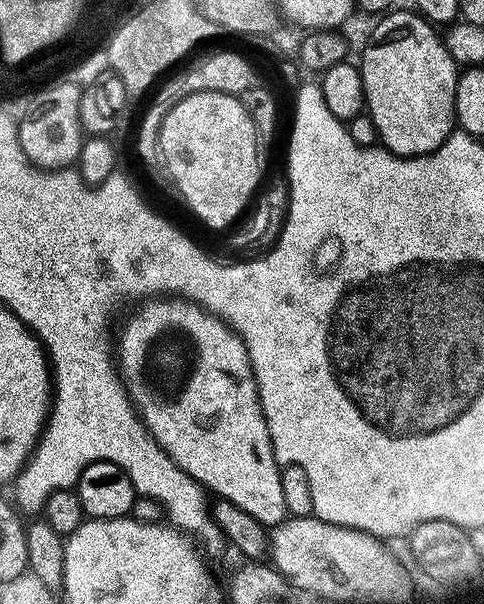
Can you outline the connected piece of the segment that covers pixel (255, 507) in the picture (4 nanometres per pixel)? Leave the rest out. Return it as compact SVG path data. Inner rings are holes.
M150 297L140 304L141 307L125 324L121 327L121 336L115 339L115 366L121 376L122 383L125 384L125 391L129 395L130 401L136 407L141 422L145 428L152 433L153 440L161 446L171 456L175 462L186 471L186 473L201 484L210 492L214 491L214 496L226 499L234 503L239 509L251 513L255 521L259 521L267 529L272 529L284 522L289 515L287 501L283 497L283 481L281 480L282 464L277 462L271 437L267 429L267 421L263 417L261 408L261 398L257 392L257 382L251 369L251 361L243 341L228 327L218 315L212 315L210 311L193 303L190 299L180 297Z

